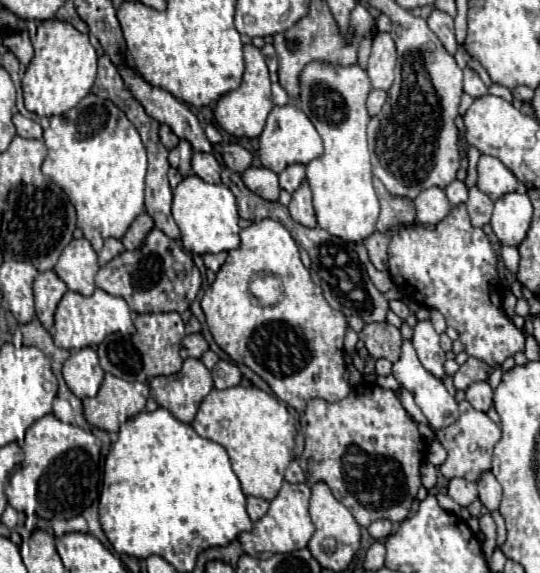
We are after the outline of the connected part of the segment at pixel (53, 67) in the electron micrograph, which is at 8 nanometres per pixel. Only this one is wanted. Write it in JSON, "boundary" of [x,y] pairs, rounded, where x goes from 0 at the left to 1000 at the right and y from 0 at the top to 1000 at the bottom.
{"boundary":[[[109,35],[76,38],[61,80],[65,80],[65,98],[43,133],[46,188],[69,199],[72,206],[131,192],[169,161],[169,150],[176,143],[181,117],[176,84],[165,77],[165,66],[157,59],[150,59],[128,38],[109,38]]]}

